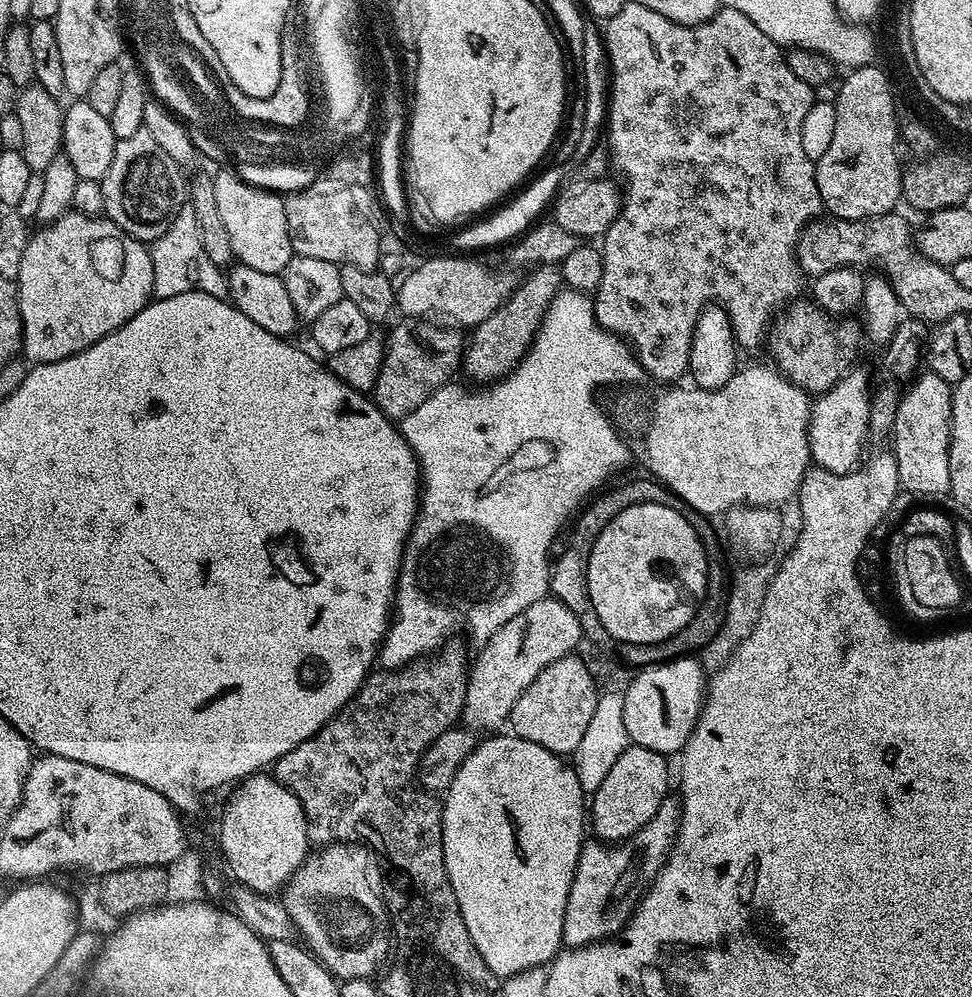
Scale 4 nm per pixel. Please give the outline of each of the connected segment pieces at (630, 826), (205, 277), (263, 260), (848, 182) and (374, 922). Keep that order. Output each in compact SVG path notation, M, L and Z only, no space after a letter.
M634 743L618 756L610 774L602 778L602 786L590 796L590 828L596 831L597 841L627 841L627 836L635 837L659 817L656 815L668 796L668 764L664 760L665 753Z
M190 206L184 207L166 230L166 234L151 241L150 251L154 262L153 293L159 298L174 298L174 294L201 292L221 298L228 295L225 273L206 255L202 246L202 234L198 234L198 218Z
M220 170L220 173L215 173L212 176L212 185L214 186L214 198L218 201L218 214L222 217L222 223L230 234L233 257L239 263L250 266L254 270L262 270L262 274L283 273L284 267L291 262L294 255L290 232L286 226L283 199L267 188L256 188L252 184L247 184L235 170Z
M869 66L866 68L853 68L847 73L848 76L840 84L840 93L836 96L836 117L832 120L832 137L828 140L828 145L824 148L820 160L815 161L816 181L818 182L818 194L822 198L825 209L835 219L838 220L869 220L875 216L885 216L886 213L893 211L902 200L902 167L900 168L900 156L896 153L896 144L898 146L898 131L896 125L895 112L893 110L893 102L888 100L888 89L891 88L891 80L889 73L877 66Z
M360 842L325 844L316 851L313 851L293 874L282 896L284 908L290 914L295 931L304 935L303 943L337 978L346 981L375 977L375 972L379 973L393 955L394 924L392 928L388 908L384 905L383 898L376 893L372 876L368 873L372 864L372 852Z

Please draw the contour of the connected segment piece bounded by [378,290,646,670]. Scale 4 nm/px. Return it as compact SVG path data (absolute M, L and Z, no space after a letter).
M561 290L550 302L544 315L544 321L540 324L528 352L504 379L476 390L480 392L459 388L456 382L446 383L438 390L434 390L434 394L430 394L430 398L426 398L426 402L422 402L418 410L414 410L406 419L399 421L400 435L410 445L412 453L416 456L422 491L418 496L418 515L412 522L408 541L404 543L404 557L400 560L400 576L396 579L394 615L391 617L388 631L384 634L384 642L380 645L378 653L379 663L385 669L403 668L404 665L414 660L435 653L449 638L460 634L463 628L477 642L489 640L497 630L506 626L506 622L510 622L510 618L514 618L514 614L522 614L526 606L545 599L549 595L550 556L548 560L548 551L552 548L552 539L559 534L560 527L567 522L568 515L576 507L579 509L593 493L603 489L609 483L607 480L615 472L622 471L628 464L628 448L624 445L625 437L618 431L609 413L605 409L603 412L596 405L596 384L636 384L640 379L645 379L645 376L644 367L640 365L628 341L617 336L615 332L608 332L598 323L593 301L583 292Z

